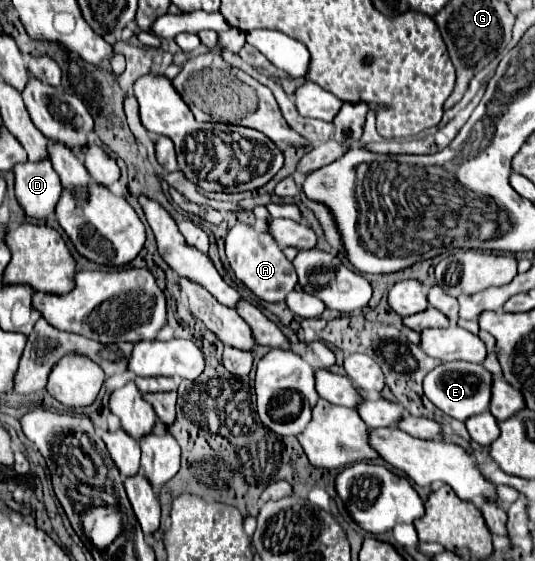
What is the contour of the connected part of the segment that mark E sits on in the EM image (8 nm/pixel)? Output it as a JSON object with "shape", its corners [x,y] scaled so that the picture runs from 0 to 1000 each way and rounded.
{"shape":[[[847,643],[847,647],[824,647],[809,661],[802,661],[798,672],[791,676],[791,697],[794,697],[798,711],[813,725],[821,725],[832,740],[869,750],[880,740],[903,736],[914,725],[918,679],[921,679],[921,672],[903,651]]]}

